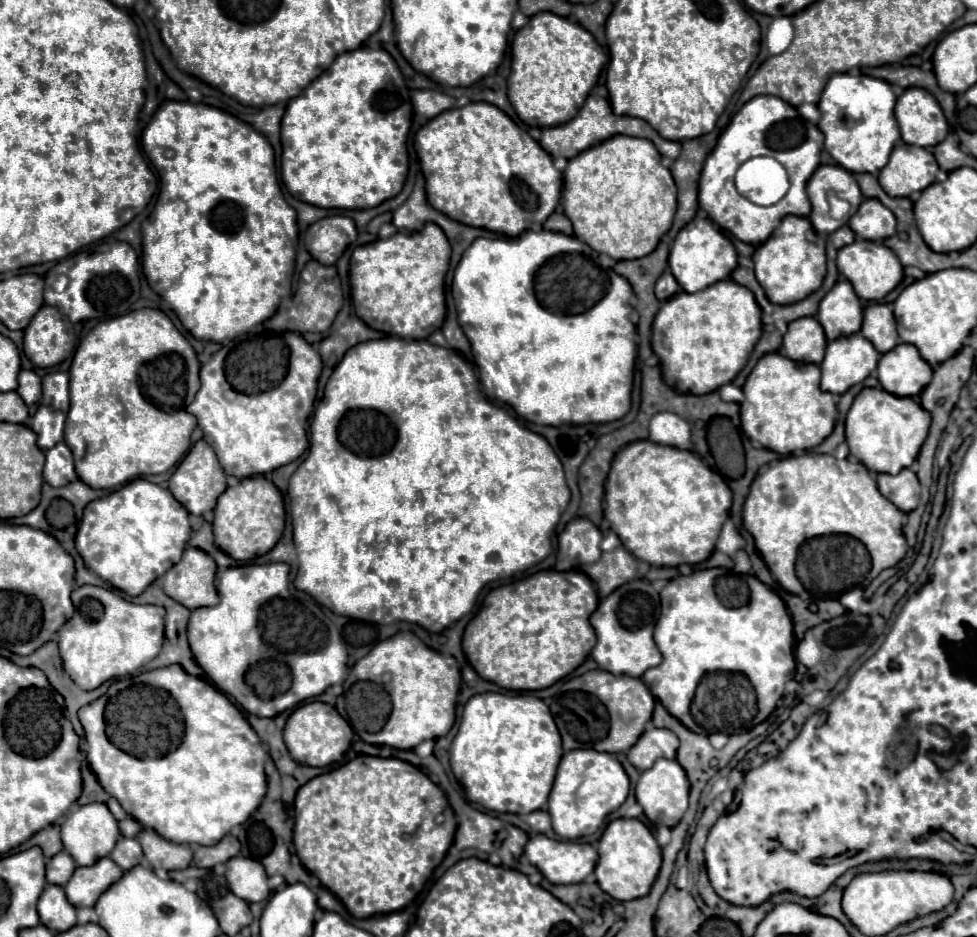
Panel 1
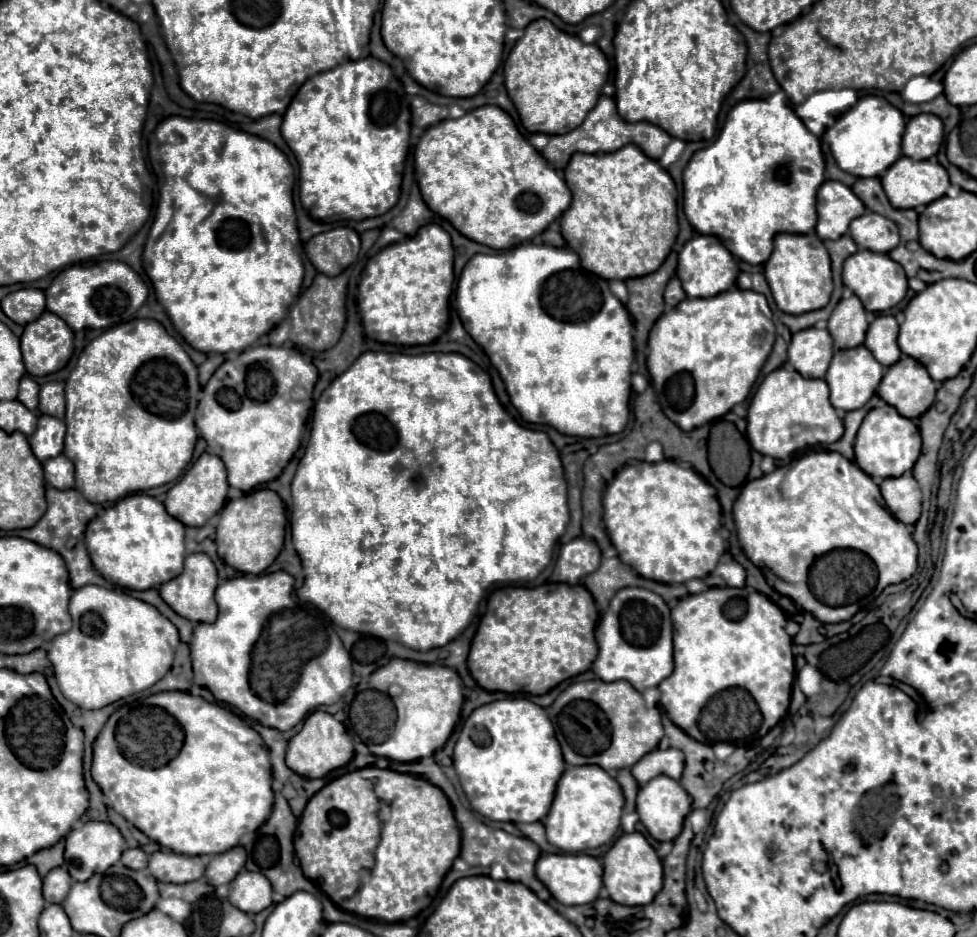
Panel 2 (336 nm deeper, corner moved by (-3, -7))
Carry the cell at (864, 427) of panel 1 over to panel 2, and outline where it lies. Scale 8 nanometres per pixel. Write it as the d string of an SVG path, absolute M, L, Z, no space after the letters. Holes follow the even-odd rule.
M883 405L871 409L855 439L855 463L871 477L901 477L913 467L917 455L921 453L921 435L917 425L911 419L905 419L897 413L895 407Z

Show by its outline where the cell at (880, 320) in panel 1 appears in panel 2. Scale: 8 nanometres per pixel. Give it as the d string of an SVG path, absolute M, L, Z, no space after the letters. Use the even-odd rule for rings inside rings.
M879 315L869 325L865 347L869 347L873 357L885 367L897 363L901 357L901 351L897 345L897 333L899 333L899 325L891 315Z

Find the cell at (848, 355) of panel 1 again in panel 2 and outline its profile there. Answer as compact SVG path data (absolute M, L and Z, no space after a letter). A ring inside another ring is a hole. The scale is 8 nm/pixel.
M861 345L855 349L835 351L833 361L831 361L827 375L825 375L825 381L831 389L831 405L835 409L843 409L843 411L861 409L875 395L875 389L877 389L881 377L883 377L883 367L881 367L881 363L877 363L873 359L873 355L867 347Z

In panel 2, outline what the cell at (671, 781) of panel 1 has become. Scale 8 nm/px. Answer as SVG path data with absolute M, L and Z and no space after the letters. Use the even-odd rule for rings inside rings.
M659 775L657 779L649 781L639 789L639 795L637 795L639 819L647 827L649 835L657 841L673 841L681 833L683 821L689 811L691 811L691 797L687 795L687 791L681 787L679 781L669 779L667 775Z

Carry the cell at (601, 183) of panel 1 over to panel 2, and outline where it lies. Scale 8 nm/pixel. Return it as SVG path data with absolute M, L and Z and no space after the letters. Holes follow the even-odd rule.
M625 145L613 153L575 153L565 167L565 183L573 193L569 209L561 215L561 235L579 259L585 271L601 279L633 279L655 273L677 239L677 189L671 175L639 147Z

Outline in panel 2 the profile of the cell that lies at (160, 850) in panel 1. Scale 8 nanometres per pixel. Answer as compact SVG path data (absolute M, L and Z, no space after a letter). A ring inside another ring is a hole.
M157 851L149 855L149 873L163 883L189 883L203 877L205 863L201 857Z

